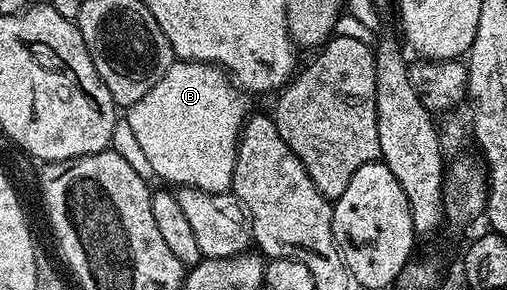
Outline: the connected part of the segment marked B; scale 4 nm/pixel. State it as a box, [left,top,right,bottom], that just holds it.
[126,61,249,192]

